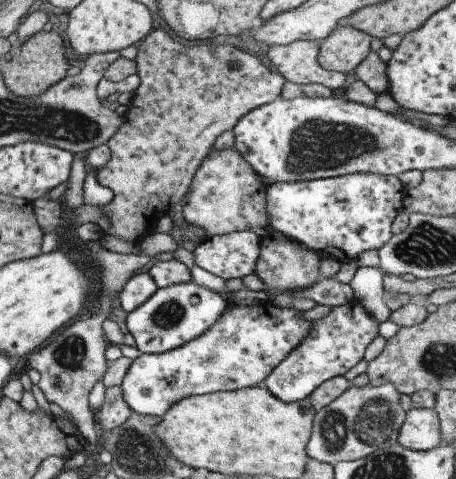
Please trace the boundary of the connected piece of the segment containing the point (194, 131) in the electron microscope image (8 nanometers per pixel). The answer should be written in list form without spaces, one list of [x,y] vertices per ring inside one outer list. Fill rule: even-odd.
[[[160,29],[151,30],[136,49],[134,63],[139,85],[128,105],[120,110],[123,119],[120,126],[105,143],[110,149],[109,161],[95,170],[97,183],[112,191],[111,201],[99,207],[109,221],[109,228],[106,232],[101,230],[100,238],[111,235],[129,243],[140,243],[155,231],[155,223],[161,216],[180,205],[193,173],[216,137],[231,130],[248,111],[277,99],[284,82],[279,73],[269,71],[259,59],[231,45],[199,43],[197,47],[193,43],[187,49],[187,45],[177,43]]]

